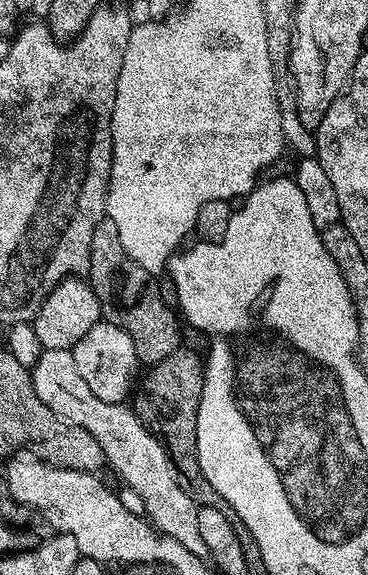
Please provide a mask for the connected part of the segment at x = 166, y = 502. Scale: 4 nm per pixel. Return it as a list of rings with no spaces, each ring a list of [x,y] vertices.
[[[71,349],[39,351],[38,361],[32,364],[32,379],[36,398],[52,410],[61,420],[72,426],[80,426],[100,442],[100,450],[104,450],[106,464],[114,467],[114,472],[123,481],[125,487],[136,490],[140,494],[140,502],[144,502],[144,510],[151,524],[168,538],[176,538],[184,550],[192,550],[192,554],[205,557],[207,555],[204,541],[200,538],[197,510],[199,505],[185,488],[174,464],[166,452],[162,441],[157,440],[149,430],[138,421],[133,407],[125,403],[113,404],[96,398],[88,388],[88,383],[80,378],[73,361]]]

